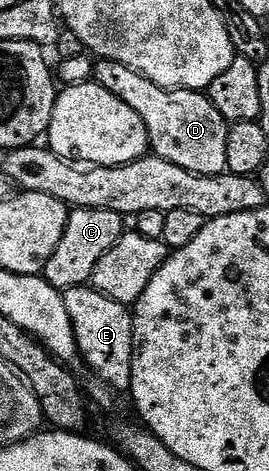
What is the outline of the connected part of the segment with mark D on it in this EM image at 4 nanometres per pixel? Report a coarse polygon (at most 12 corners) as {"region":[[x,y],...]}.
{"region":[[111,60],[93,79],[126,102],[153,155],[226,172],[231,125],[209,95],[161,88]]}

